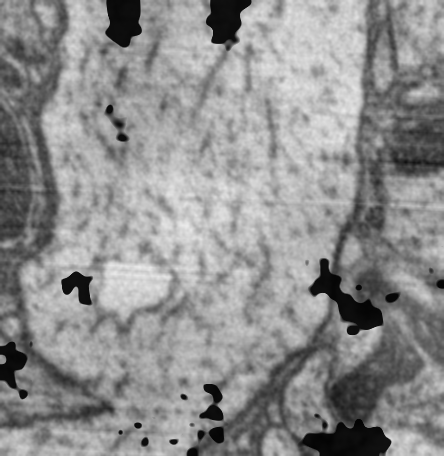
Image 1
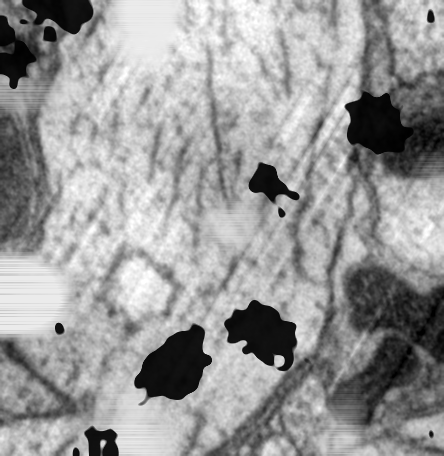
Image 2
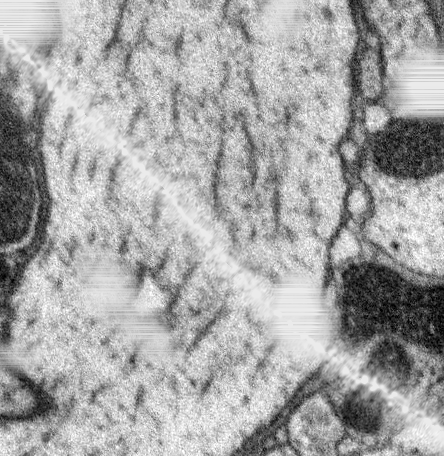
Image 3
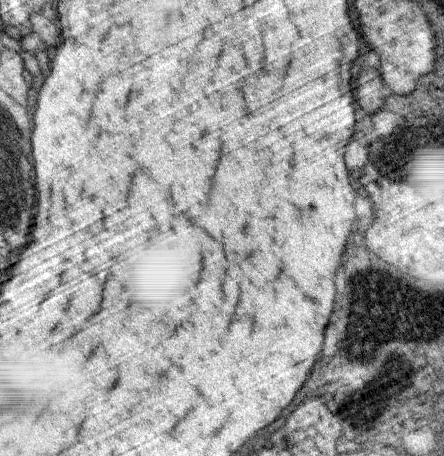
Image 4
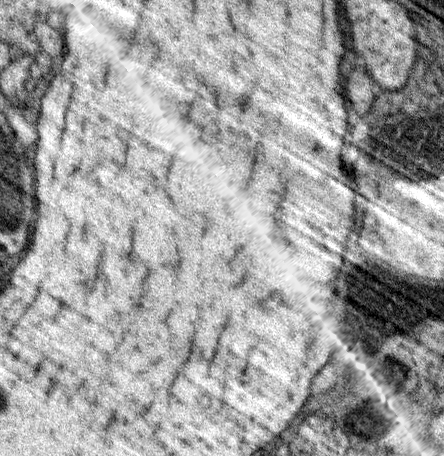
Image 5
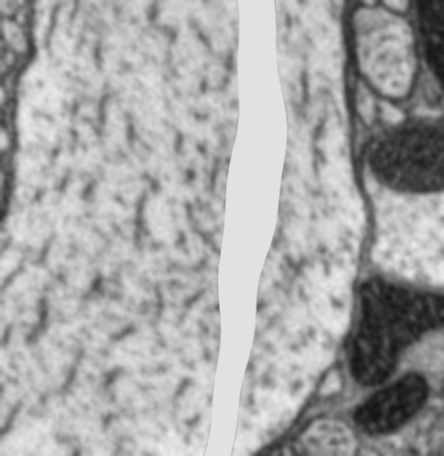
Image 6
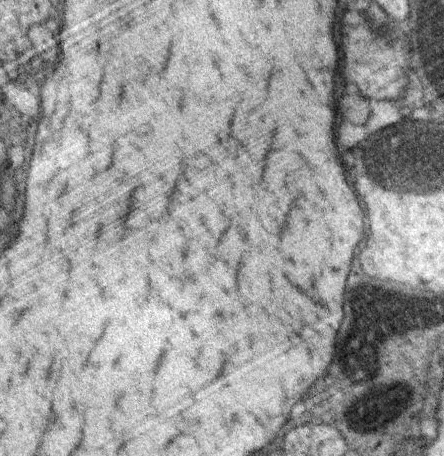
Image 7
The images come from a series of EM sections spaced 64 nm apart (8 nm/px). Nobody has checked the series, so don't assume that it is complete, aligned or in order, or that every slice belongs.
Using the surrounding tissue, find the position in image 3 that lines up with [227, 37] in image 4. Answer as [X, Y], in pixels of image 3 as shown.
[222, 33]

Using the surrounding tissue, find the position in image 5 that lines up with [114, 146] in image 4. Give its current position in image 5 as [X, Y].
[119, 153]

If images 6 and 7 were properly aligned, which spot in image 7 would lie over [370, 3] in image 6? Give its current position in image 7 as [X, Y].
[366, 3]

